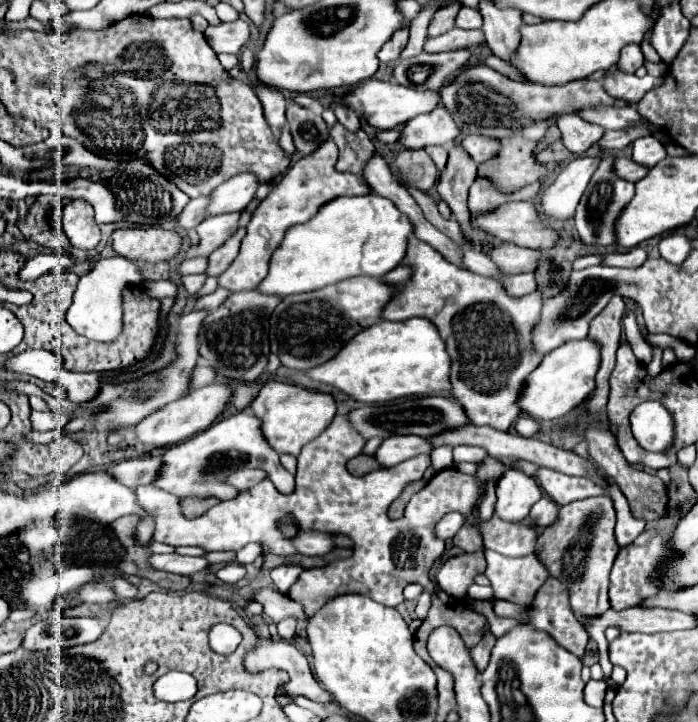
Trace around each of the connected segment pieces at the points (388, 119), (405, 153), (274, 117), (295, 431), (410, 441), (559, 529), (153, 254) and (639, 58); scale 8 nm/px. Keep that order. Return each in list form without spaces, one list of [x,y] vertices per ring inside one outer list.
[[[366,80],[364,86],[356,88],[348,96],[344,96],[342,102],[352,106],[356,112],[364,114],[364,118],[368,120],[370,126],[380,128],[380,130],[390,130],[390,128],[396,128],[398,124],[406,124],[408,120],[412,120],[412,116],[432,112],[440,104],[440,92],[416,92],[412,88],[404,88],[404,86],[392,84],[392,82]]]
[[[402,150],[392,162],[396,170],[404,174],[408,186],[430,190],[438,178],[438,168],[424,150]]]
[[[265,85],[256,86],[254,89],[262,103],[264,116],[268,120],[268,124],[274,130],[284,126],[286,124],[286,98],[283,92]]]
[[[270,380],[260,388],[256,400],[250,406],[250,412],[262,420],[264,436],[276,452],[298,456],[304,444],[314,440],[316,436],[320,436],[320,432],[324,432],[324,428],[328,428],[328,424],[336,416],[336,400],[328,392],[316,392],[300,388],[296,384]]]
[[[390,436],[382,442],[378,452],[374,454],[378,462],[386,468],[396,466],[404,460],[410,460],[420,454],[430,454],[434,448],[428,444],[428,438],[422,436]]]
[[[608,496],[576,500],[560,508],[556,524],[544,528],[536,542],[538,560],[546,566],[550,576],[558,578],[562,584],[568,586],[572,612],[580,622],[602,616],[610,608],[608,574],[618,554],[614,524],[616,524],[616,512]]]
[[[139,227],[118,228],[112,232],[112,247],[119,255],[130,260],[170,262],[178,256],[184,234],[174,230]]]
[[[628,44],[622,48],[622,56],[620,56],[620,72],[628,72],[628,74],[634,74],[640,66],[644,64],[644,56],[642,56],[642,50],[638,44]]]

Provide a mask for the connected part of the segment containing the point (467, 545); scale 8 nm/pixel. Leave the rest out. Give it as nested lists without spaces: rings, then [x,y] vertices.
[[[464,526],[460,528],[460,532],[456,532],[456,536],[452,538],[454,546],[462,548],[464,552],[476,552],[476,550],[484,550],[484,544],[482,544],[482,536],[476,528],[472,526]]]

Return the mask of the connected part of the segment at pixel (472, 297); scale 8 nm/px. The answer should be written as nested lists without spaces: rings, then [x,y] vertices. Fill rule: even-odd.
[[[414,236],[402,264],[414,268],[412,278],[398,286],[382,319],[405,321],[424,316],[432,320],[452,356],[452,394],[464,406],[472,424],[506,432],[520,414],[518,398],[524,380],[542,360],[540,352],[532,348],[532,328],[540,320],[540,294],[510,298],[496,280],[450,264],[440,252]]]

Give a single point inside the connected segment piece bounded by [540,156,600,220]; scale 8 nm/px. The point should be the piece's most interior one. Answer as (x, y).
(559, 200)

